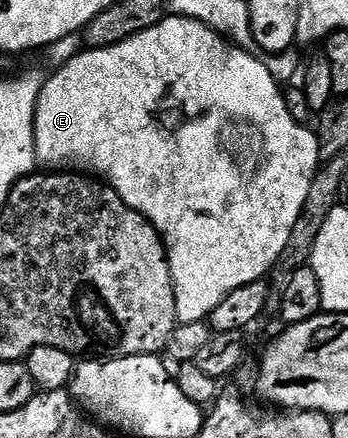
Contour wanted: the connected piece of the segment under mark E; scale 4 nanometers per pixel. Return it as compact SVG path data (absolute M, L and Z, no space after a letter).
M167 16L159 24L102 50L86 49L75 55L72 60L60 67L57 74L50 73L45 79L45 86L37 98L37 108L33 116L33 152L42 167L53 172L63 172L71 167L95 175L105 185L114 190L129 207L143 215L161 234L165 252L169 256L169 271L175 292L177 321L204 322L209 313L217 307L219 300L235 288L243 288L252 282L262 281L265 273L277 265L287 240L291 240L291 228L303 212L303 200L307 200L307 188L317 175L322 161L321 148L317 145L317 136L308 125L297 122L287 112L287 104L282 87L279 85L268 65L256 58L256 53L235 46L221 37L209 26L190 18Z

